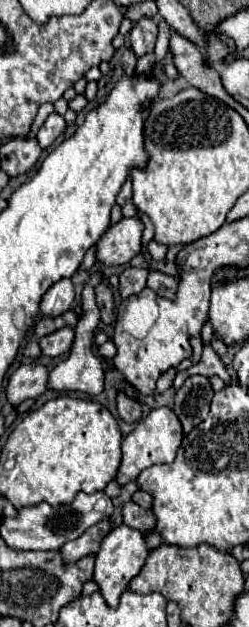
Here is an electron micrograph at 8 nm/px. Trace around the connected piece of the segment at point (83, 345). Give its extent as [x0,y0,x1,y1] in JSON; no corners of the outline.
[49,284,105,394]

